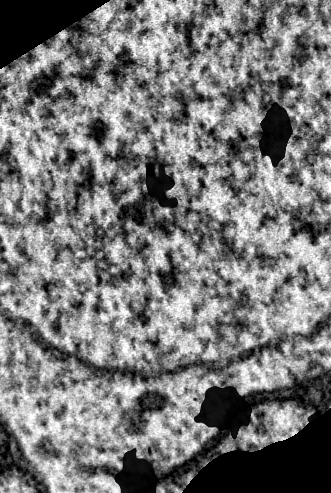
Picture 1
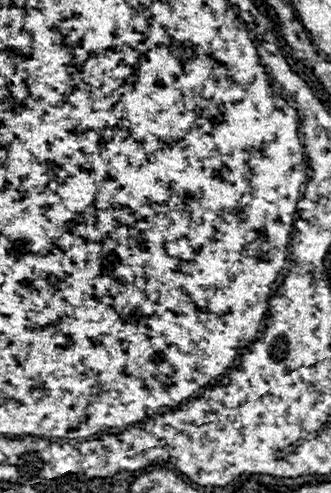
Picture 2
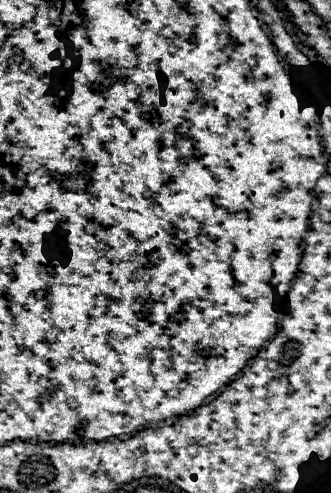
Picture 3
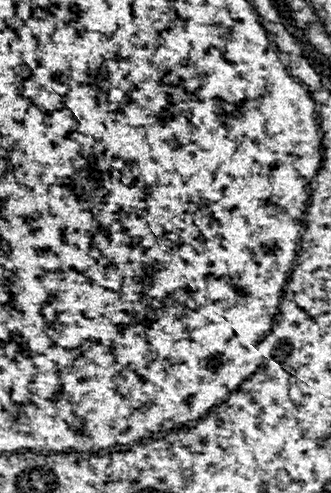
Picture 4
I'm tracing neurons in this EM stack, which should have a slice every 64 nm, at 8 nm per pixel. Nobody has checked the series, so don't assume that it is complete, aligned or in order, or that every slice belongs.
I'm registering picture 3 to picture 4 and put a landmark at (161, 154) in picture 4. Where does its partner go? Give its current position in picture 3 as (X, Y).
(167, 160)

